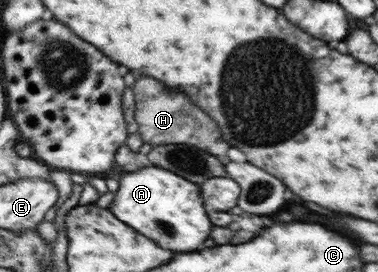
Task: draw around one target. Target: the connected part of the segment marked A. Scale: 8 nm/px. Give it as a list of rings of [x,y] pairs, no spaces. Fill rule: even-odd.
[[[147,167],[129,175],[125,173],[115,195],[110,210],[117,218],[149,239],[155,239],[163,249],[197,251],[207,239],[211,239],[213,223],[203,207],[201,187],[163,167]]]

